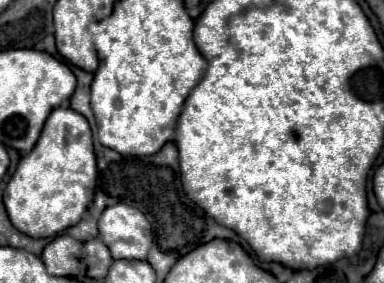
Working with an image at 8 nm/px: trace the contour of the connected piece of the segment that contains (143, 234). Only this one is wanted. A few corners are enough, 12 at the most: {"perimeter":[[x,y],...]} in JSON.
{"perimeter":[[108,206],[98,230],[114,260],[146,260],[152,228],[138,208]]}

